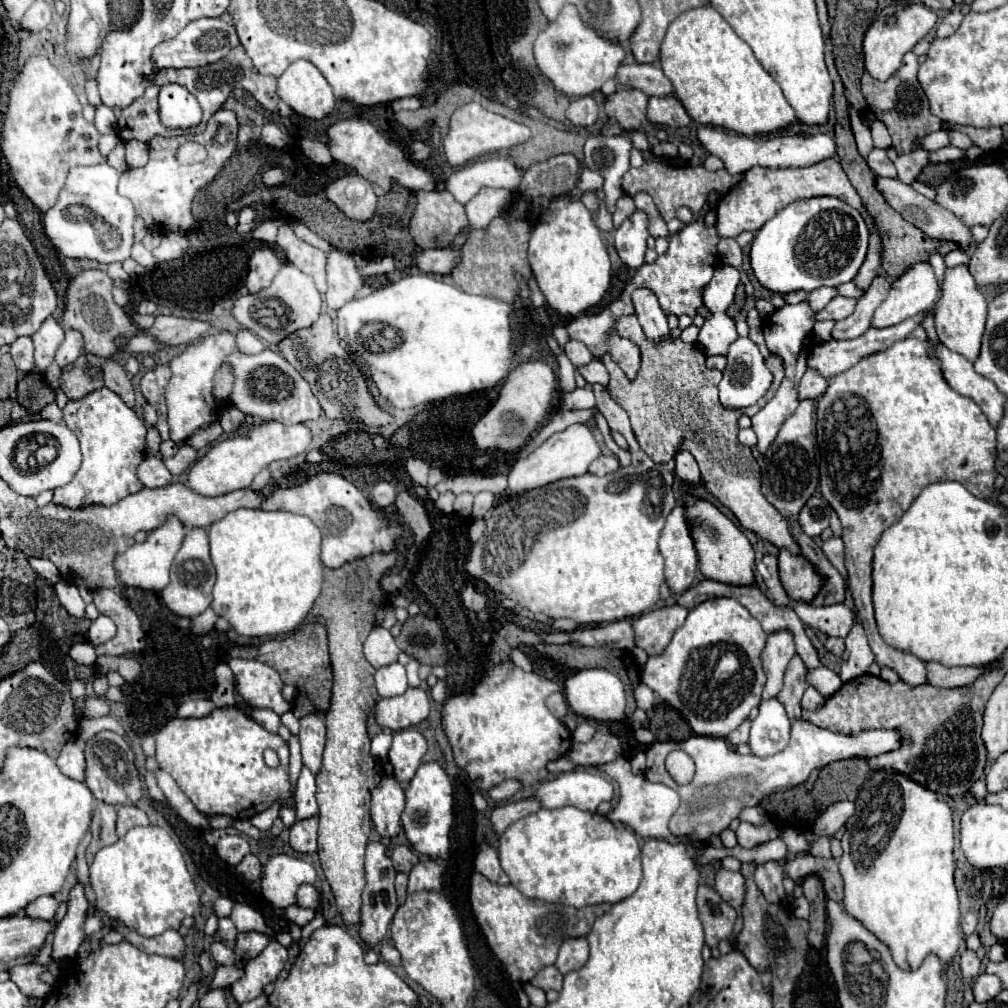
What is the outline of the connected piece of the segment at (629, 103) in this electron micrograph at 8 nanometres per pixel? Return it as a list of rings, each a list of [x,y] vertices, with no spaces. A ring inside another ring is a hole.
[[[627,88],[613,92],[605,102],[605,112],[609,118],[617,120],[623,130],[637,130],[645,120],[649,96],[641,90]]]

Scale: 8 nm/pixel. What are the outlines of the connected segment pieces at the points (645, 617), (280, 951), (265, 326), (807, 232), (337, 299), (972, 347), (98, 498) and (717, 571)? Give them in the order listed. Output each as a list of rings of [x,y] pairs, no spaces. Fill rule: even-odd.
[[[673,604],[633,618],[635,644],[649,656],[663,652],[665,646],[671,642],[675,630],[685,622],[687,612],[687,608]]]
[[[271,940],[267,944],[267,948],[245,962],[243,966],[243,976],[231,984],[231,994],[237,1004],[241,1005],[247,1000],[253,1000],[255,996],[263,994],[265,984],[275,982],[279,972],[283,970],[285,962],[287,962],[287,948],[281,946],[277,940]],[[275,958],[275,960],[273,960]]]
[[[283,264],[275,276],[275,282],[269,288],[263,288],[257,296],[245,294],[235,302],[233,316],[241,326],[255,332],[265,342],[279,344],[283,338],[291,336],[293,332],[313,326],[313,322],[321,314],[321,308],[323,308],[323,298],[313,278],[303,274],[293,264]]]
[[[809,198],[797,200],[771,218],[751,242],[751,268],[761,286],[771,292],[787,294],[793,290],[815,290],[819,286],[837,286],[855,278],[867,254],[869,228],[861,214],[837,198]]]
[[[329,252],[329,262],[327,262],[329,290],[325,294],[329,308],[337,310],[355,298],[357,290],[363,286],[363,280],[357,272],[359,270],[355,262],[347,254]]]
[[[967,266],[947,268],[945,282],[941,286],[941,298],[935,304],[935,330],[937,330],[939,340],[949,350],[965,356],[969,362],[975,362],[981,348],[985,318],[987,318],[987,300],[979,292]]]
[[[99,388],[81,400],[69,400],[63,408],[65,424],[81,442],[83,462],[75,478],[53,492],[53,502],[67,508],[85,508],[87,504],[111,506],[121,498],[143,490],[137,478],[137,466],[145,456],[147,428],[137,414],[109,388]]]
[[[683,494],[681,506],[685,510],[685,520],[689,524],[689,530],[691,530],[693,542],[695,542],[701,574],[709,580],[717,580],[723,584],[753,586],[755,584],[755,574],[753,574],[755,552],[753,552],[749,538],[709,500],[695,498],[691,494]]]

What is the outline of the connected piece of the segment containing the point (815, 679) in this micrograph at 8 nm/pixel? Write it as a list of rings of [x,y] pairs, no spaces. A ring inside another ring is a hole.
[[[821,666],[815,670],[809,670],[809,684],[815,686],[821,696],[833,696],[833,692],[837,692],[837,688],[841,688],[841,678],[837,672]]]

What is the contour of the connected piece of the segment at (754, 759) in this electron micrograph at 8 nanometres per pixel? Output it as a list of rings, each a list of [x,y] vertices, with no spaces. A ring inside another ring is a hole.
[[[795,720],[791,726],[789,746],[783,752],[777,752],[775,756],[769,758],[759,758],[753,754],[741,756],[737,750],[733,750],[727,744],[725,738],[713,738],[713,736],[694,734],[682,742],[653,742],[653,746],[647,750],[645,776],[649,780],[669,784],[671,788],[677,788],[677,792],[681,794],[681,806],[671,816],[669,822],[671,834],[709,842],[709,836],[719,834],[723,828],[727,828],[729,822],[741,814],[743,808],[755,806],[769,794],[785,792],[803,784],[813,770],[823,768],[835,760],[845,760],[855,756],[867,756],[867,758],[879,756],[883,752],[899,748],[899,744],[901,744],[901,736],[895,730],[869,730],[869,732],[859,732],[857,736],[845,736],[837,732],[825,732],[823,728],[813,728],[813,724],[805,724],[803,720]],[[673,750],[687,752],[695,762],[695,776],[685,786],[677,784],[665,770],[665,758]]]

